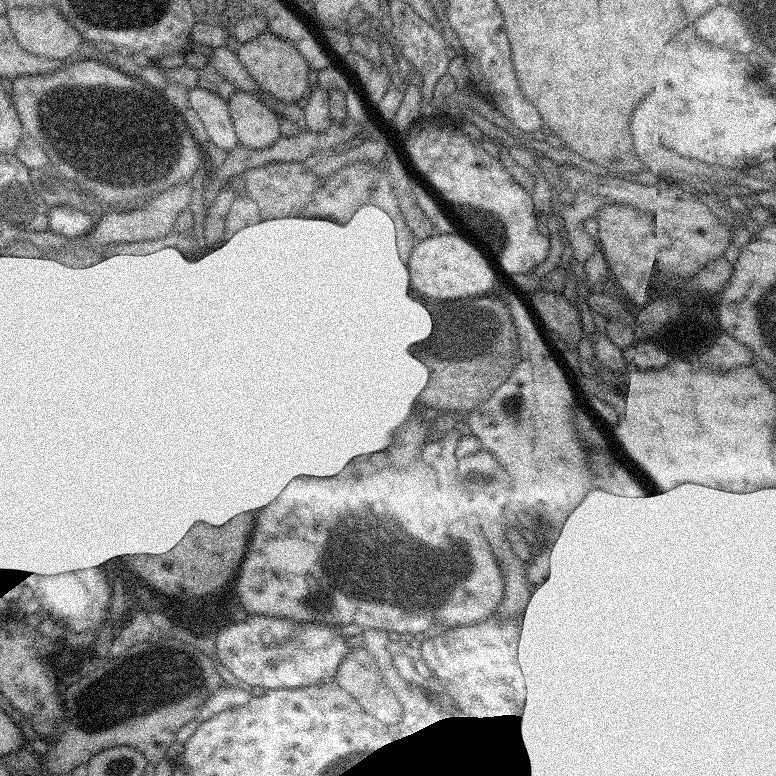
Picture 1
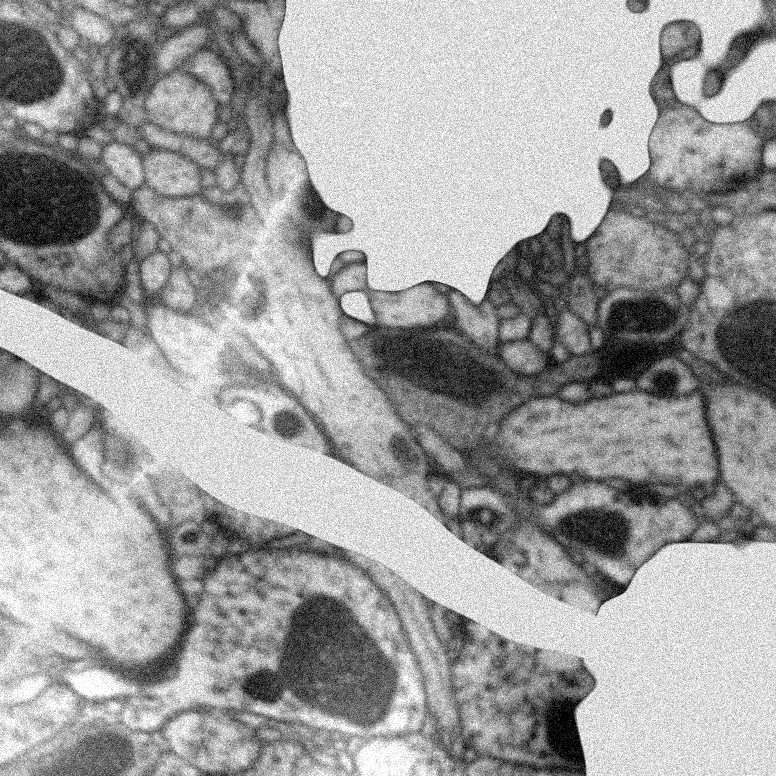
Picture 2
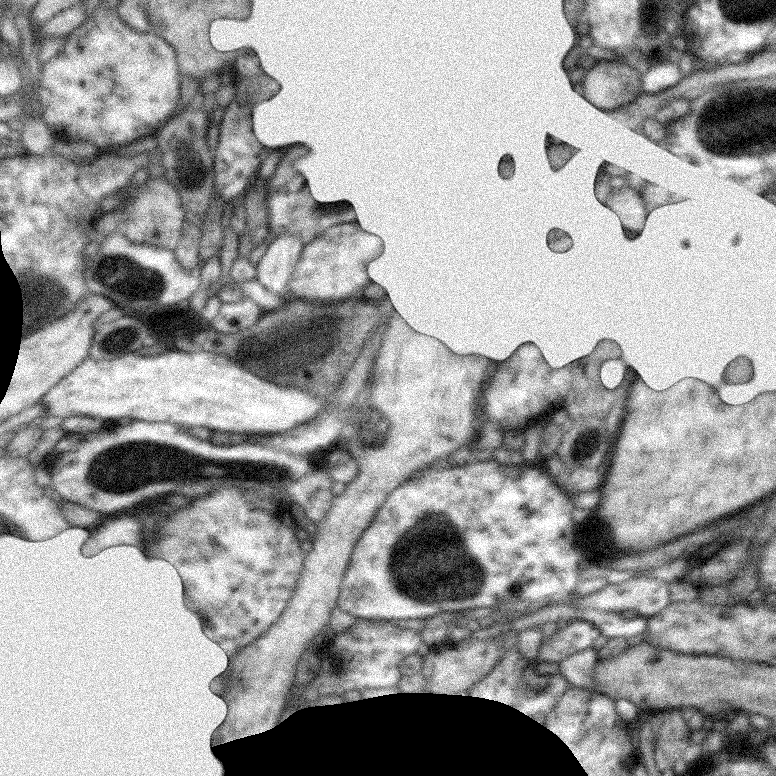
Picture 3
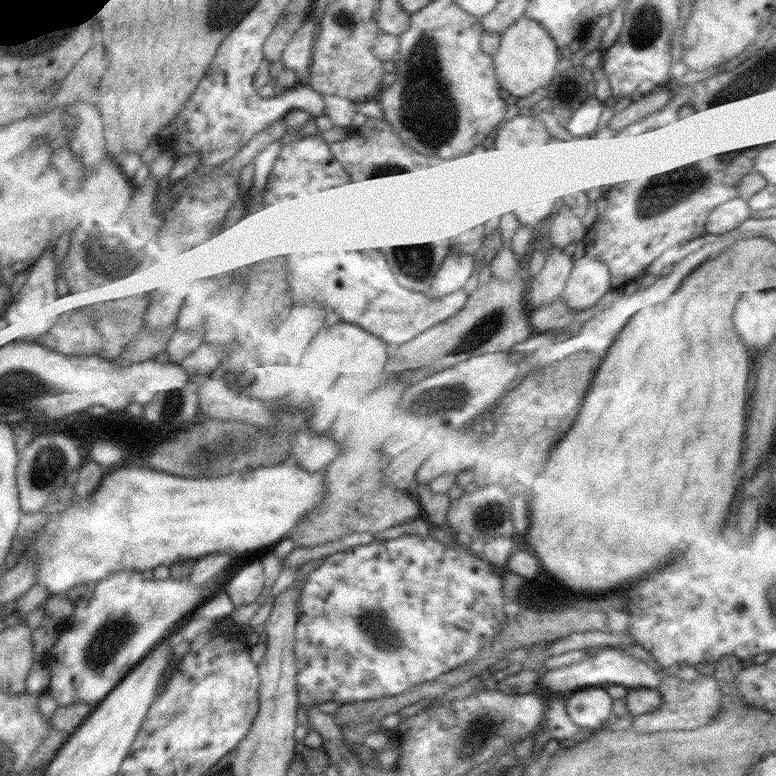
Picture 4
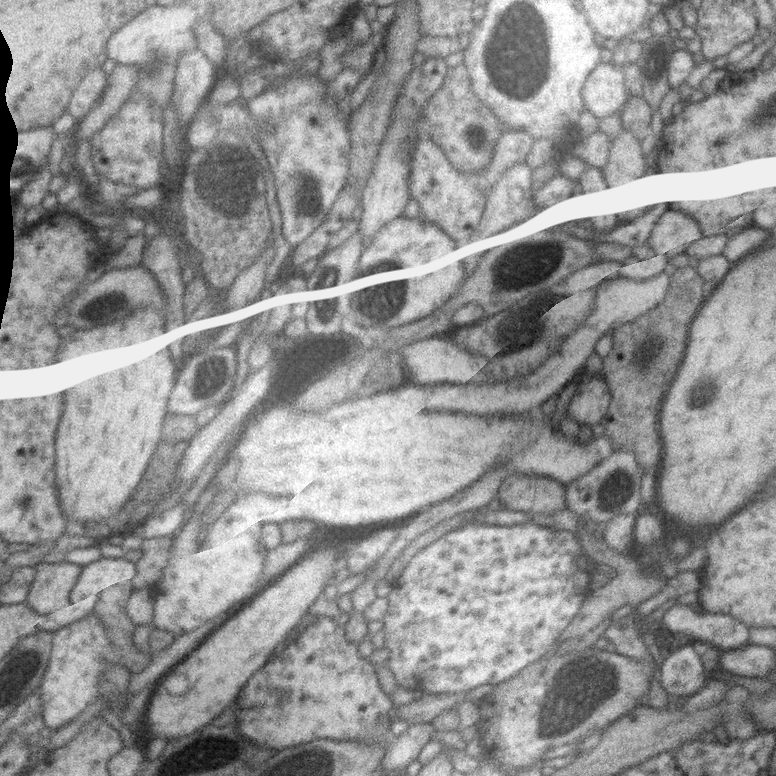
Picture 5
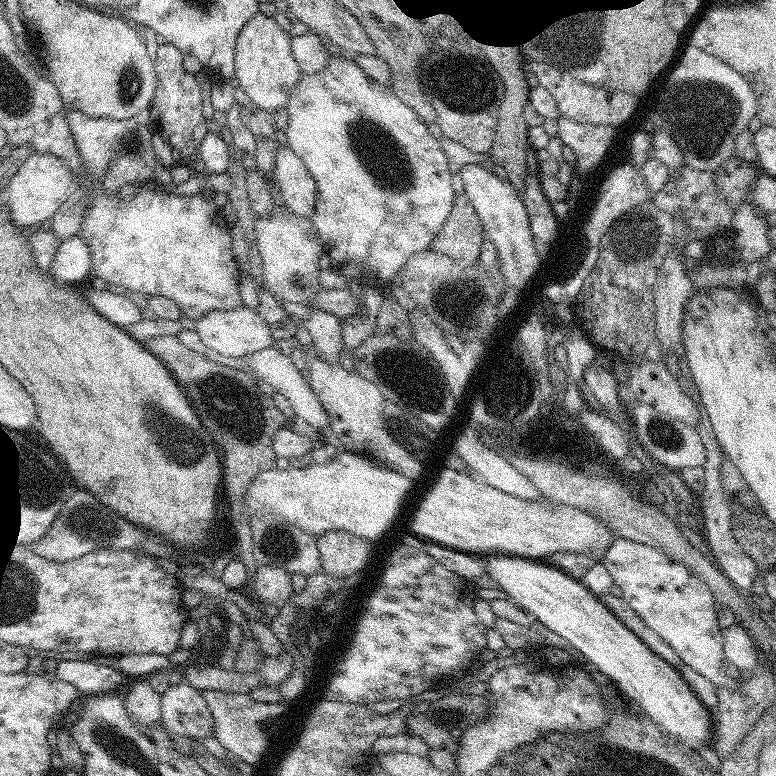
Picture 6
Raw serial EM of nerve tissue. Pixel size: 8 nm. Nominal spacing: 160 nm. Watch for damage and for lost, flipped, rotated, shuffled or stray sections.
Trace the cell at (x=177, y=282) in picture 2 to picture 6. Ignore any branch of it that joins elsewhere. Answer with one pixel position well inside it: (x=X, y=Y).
(x=288, y=246)

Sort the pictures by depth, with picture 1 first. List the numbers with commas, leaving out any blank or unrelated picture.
1, 2, 3, 4, 5, 6

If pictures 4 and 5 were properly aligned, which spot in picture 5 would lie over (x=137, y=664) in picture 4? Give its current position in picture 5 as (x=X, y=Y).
(x=243, y=613)

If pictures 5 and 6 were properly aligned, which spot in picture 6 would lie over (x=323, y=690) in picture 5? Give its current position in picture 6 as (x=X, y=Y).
(x=547, y=691)

